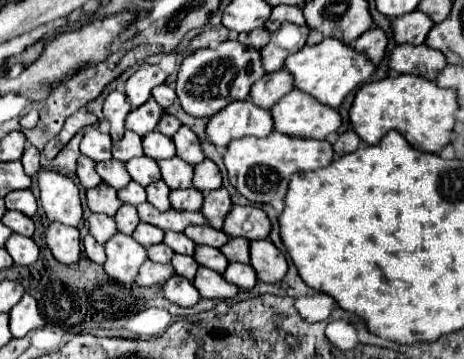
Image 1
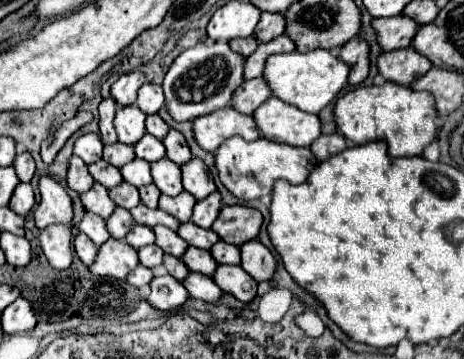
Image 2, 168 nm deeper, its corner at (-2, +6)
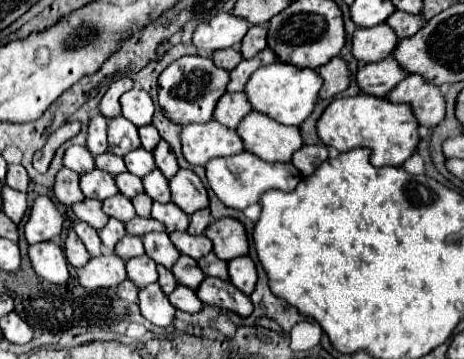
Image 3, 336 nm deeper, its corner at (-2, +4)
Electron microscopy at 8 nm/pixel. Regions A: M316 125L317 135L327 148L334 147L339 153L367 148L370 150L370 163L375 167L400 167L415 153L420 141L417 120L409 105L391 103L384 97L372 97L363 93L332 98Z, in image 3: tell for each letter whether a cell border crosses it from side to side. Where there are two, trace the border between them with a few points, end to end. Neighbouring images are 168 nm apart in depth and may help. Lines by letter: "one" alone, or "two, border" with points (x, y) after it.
A: one

